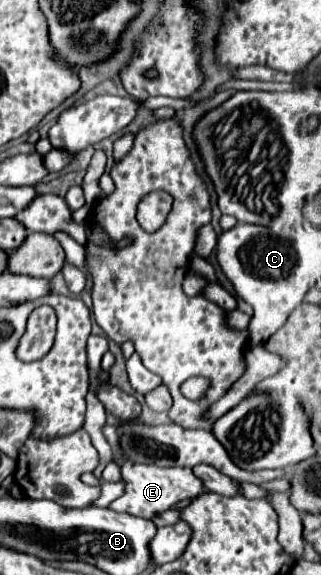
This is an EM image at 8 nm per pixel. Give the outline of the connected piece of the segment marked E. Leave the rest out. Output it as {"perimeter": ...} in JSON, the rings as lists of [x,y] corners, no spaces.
{"perimeter":[[[116,455],[114,461],[122,467],[122,479],[126,481],[126,493],[120,499],[110,503],[112,511],[122,511],[122,513],[130,513],[136,517],[144,517],[144,519],[154,519],[156,515],[168,511],[176,503],[192,499],[204,491],[202,481],[188,467],[142,465],[142,463],[124,461],[120,455]]]}

